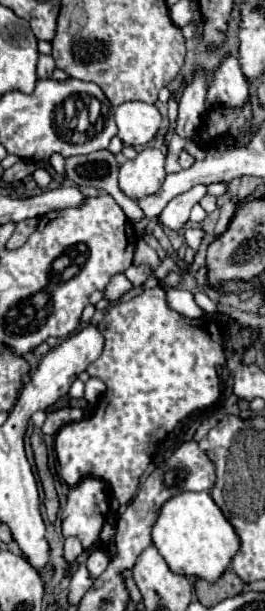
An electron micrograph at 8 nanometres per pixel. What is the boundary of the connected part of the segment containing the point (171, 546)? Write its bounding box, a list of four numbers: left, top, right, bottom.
[153,491,241,583]

